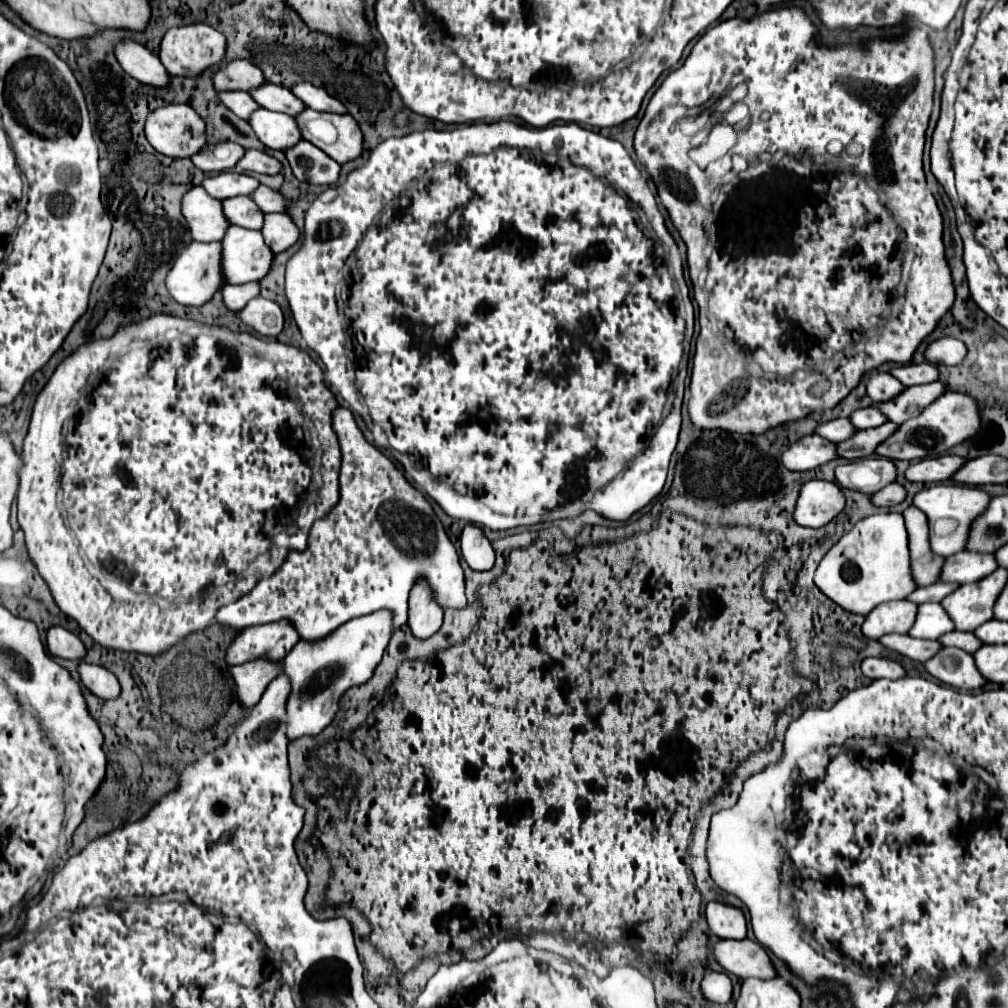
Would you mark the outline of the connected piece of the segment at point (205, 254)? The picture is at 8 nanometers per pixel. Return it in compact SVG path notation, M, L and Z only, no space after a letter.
M190 242L178 256L176 262L172 266L172 270L168 272L166 278L166 288L168 294L184 306L202 306L204 302L208 302L216 290L222 288L222 274L220 274L220 242Z

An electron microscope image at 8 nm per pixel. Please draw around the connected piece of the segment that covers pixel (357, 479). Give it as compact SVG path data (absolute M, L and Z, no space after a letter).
M338 406L332 412L332 428L338 436L342 452L342 464L338 474L338 504L330 510L324 520L319 519L312 524L306 550L288 552L284 564L270 578L262 578L260 582L256 582L250 594L240 598L242 602L222 606L216 612L216 622L220 626L228 630L242 630L246 626L268 624L276 618L288 618L296 626L300 638L306 640L306 636L320 638L322 634L330 634L338 628L338 624L344 624L354 616L372 614L376 610L390 610L394 628L400 628L406 624L408 592L414 588L418 580L428 582L434 600L442 610L460 610L468 602L464 594L464 572L458 562L456 548L448 540L442 522L436 520L436 514L432 512L426 498L408 484L404 474L380 450L366 442L348 408Z

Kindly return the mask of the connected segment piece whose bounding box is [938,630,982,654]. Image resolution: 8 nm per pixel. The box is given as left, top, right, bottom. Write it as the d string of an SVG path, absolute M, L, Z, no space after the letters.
M952 630L948 634L942 634L938 638L938 642L942 646L956 646L956 648L962 648L966 650L968 654L974 654L982 644L980 640L976 640L976 636L972 632L958 632L958 630Z

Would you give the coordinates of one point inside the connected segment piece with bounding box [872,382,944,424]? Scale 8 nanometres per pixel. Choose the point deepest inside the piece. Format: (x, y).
(912, 400)

